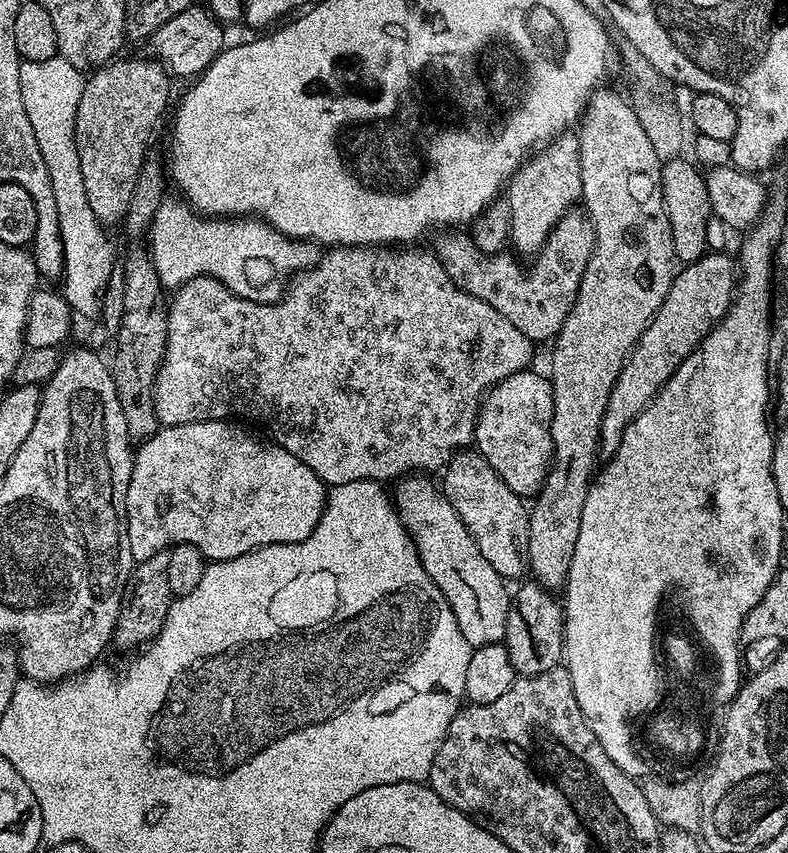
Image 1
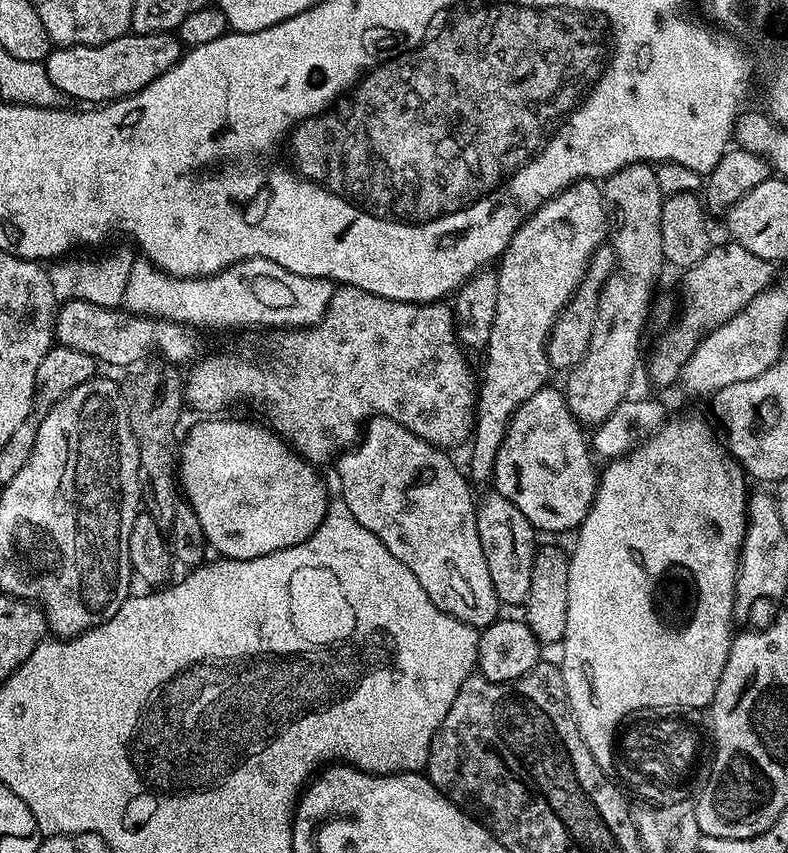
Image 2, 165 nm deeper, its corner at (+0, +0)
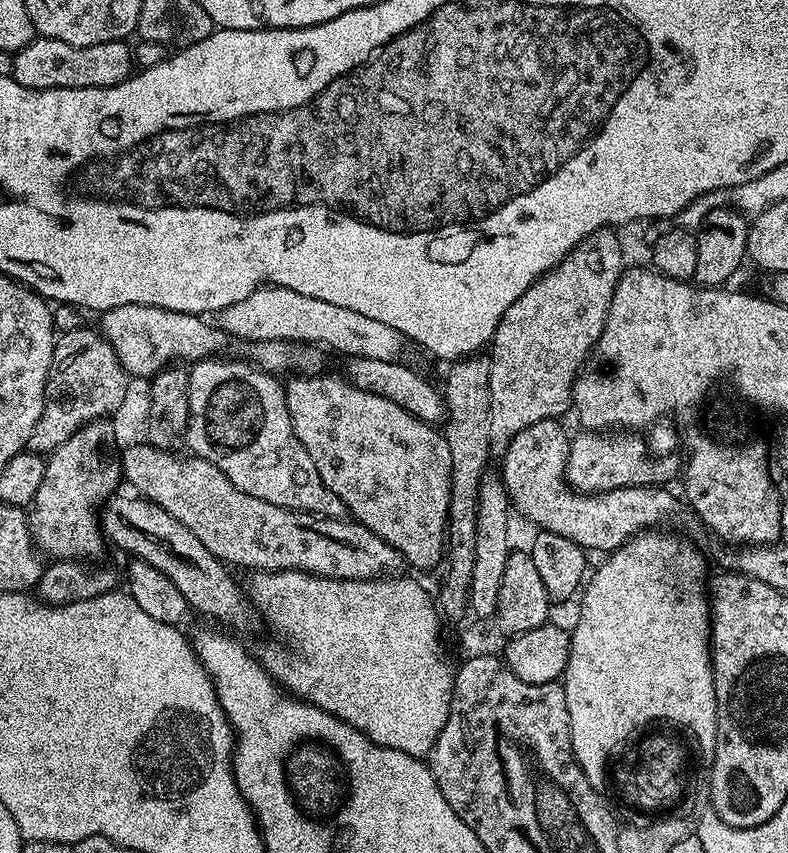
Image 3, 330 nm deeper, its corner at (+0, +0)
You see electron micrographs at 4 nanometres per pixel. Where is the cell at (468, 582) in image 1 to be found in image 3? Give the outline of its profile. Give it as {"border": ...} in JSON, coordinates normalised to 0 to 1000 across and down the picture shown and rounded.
{"border":[[[416,440],[376,441],[364,447],[365,479],[368,481],[368,490],[371,491],[373,509],[378,513],[378,518],[383,518],[383,523],[388,523],[388,532],[393,532],[393,537],[398,537],[398,546],[404,551],[409,565],[414,565],[414,570],[419,570],[419,574],[424,574],[424,579],[429,579],[429,584],[434,584],[434,589],[442,594],[445,608],[451,613],[464,617],[471,624],[480,626],[480,631],[495,635],[495,640],[500,640],[500,645],[505,645],[509,653],[516,660],[519,657],[525,665],[548,666],[552,661],[555,665],[566,647],[569,590],[571,589],[571,551],[574,550],[571,546],[571,523],[549,498],[536,496],[515,481],[510,481],[510,476],[500,476],[500,471],[495,471],[490,467],[480,467],[480,462],[470,462],[468,460],[454,457],[448,450],[442,449],[435,440]]]}

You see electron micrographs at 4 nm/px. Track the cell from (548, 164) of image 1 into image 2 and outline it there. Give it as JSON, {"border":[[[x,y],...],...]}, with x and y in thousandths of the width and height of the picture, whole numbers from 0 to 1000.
{"border":[[[736,211],[732,216],[717,220],[709,230],[698,232],[684,246],[666,258],[652,279],[647,281],[640,299],[632,306],[629,319],[632,333],[632,359],[627,363],[627,382],[617,416],[619,428],[614,431],[614,442],[607,445],[604,465],[604,501],[596,512],[599,536],[594,539],[593,557],[600,569],[619,567],[624,560],[627,542],[637,523],[640,505],[645,502],[650,488],[673,467],[675,462],[697,449],[698,423],[695,421],[695,394],[716,360],[726,353],[726,346],[741,328],[751,299],[768,290],[772,281],[772,244],[766,239],[763,217],[754,211]]]}

